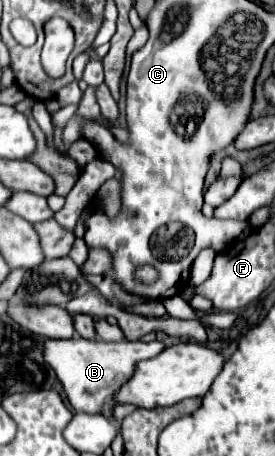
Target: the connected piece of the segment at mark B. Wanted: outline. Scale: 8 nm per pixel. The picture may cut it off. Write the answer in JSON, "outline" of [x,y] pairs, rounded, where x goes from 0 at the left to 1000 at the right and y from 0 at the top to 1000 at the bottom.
{"outline":[[[284,739],[284,743],[182,743],[160,752],[160,787],[167,787],[167,796],[182,796],[182,805],[204,814],[204,827],[233,844],[255,888],[284,906],[349,910],[371,901],[378,884],[393,875],[407,875],[451,840],[465,840],[465,831],[495,814],[495,796],[582,779],[596,770],[596,761],[604,757],[589,748],[385,752],[385,748],[313,748],[298,739]]]}

